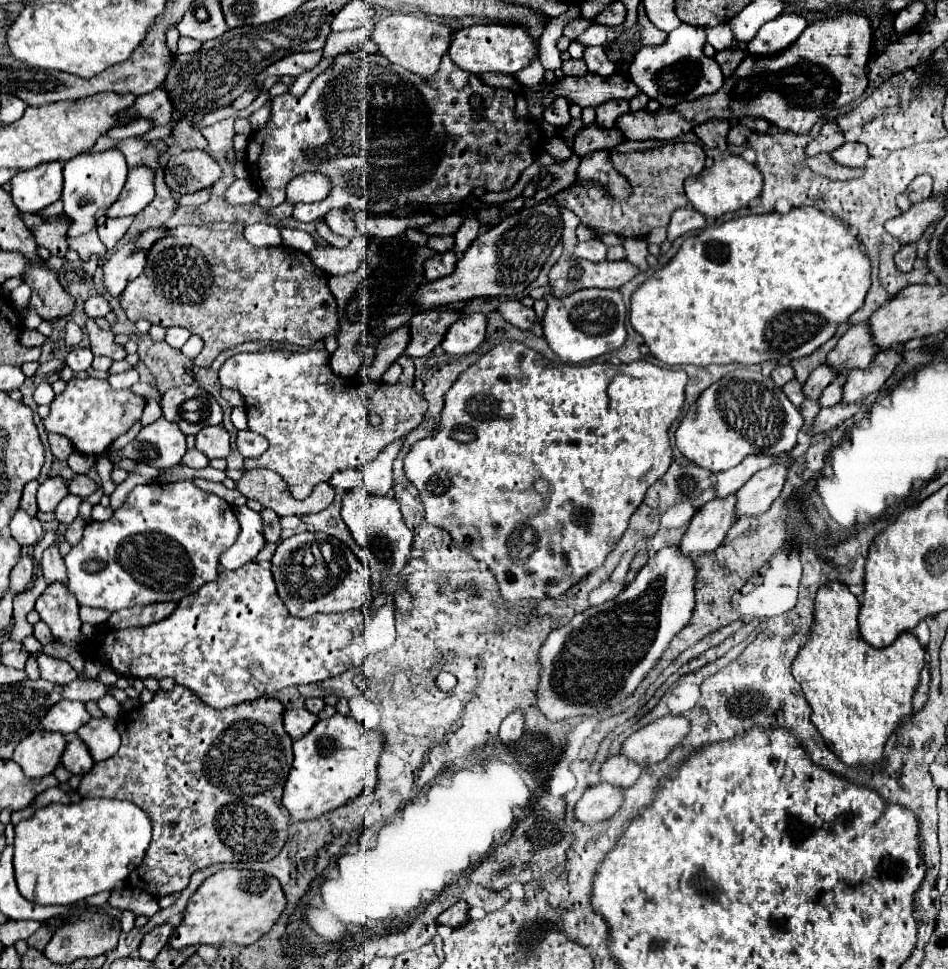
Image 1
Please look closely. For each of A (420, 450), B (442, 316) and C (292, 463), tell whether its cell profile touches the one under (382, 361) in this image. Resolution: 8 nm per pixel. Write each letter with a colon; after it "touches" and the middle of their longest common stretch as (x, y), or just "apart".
A: apart
B: touches (409, 338)
C: touches (369, 377)

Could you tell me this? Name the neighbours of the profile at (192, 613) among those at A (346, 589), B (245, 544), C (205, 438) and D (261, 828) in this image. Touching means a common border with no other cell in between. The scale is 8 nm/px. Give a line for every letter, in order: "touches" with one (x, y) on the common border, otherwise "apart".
A: touches (302, 616)
B: touches (237, 568)
C: apart
D: touches (215, 707)

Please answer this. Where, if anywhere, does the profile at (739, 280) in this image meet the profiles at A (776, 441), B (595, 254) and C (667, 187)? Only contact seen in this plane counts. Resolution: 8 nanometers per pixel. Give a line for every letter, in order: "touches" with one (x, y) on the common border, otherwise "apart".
A: touches (746, 366)
B: apart
C: apart

